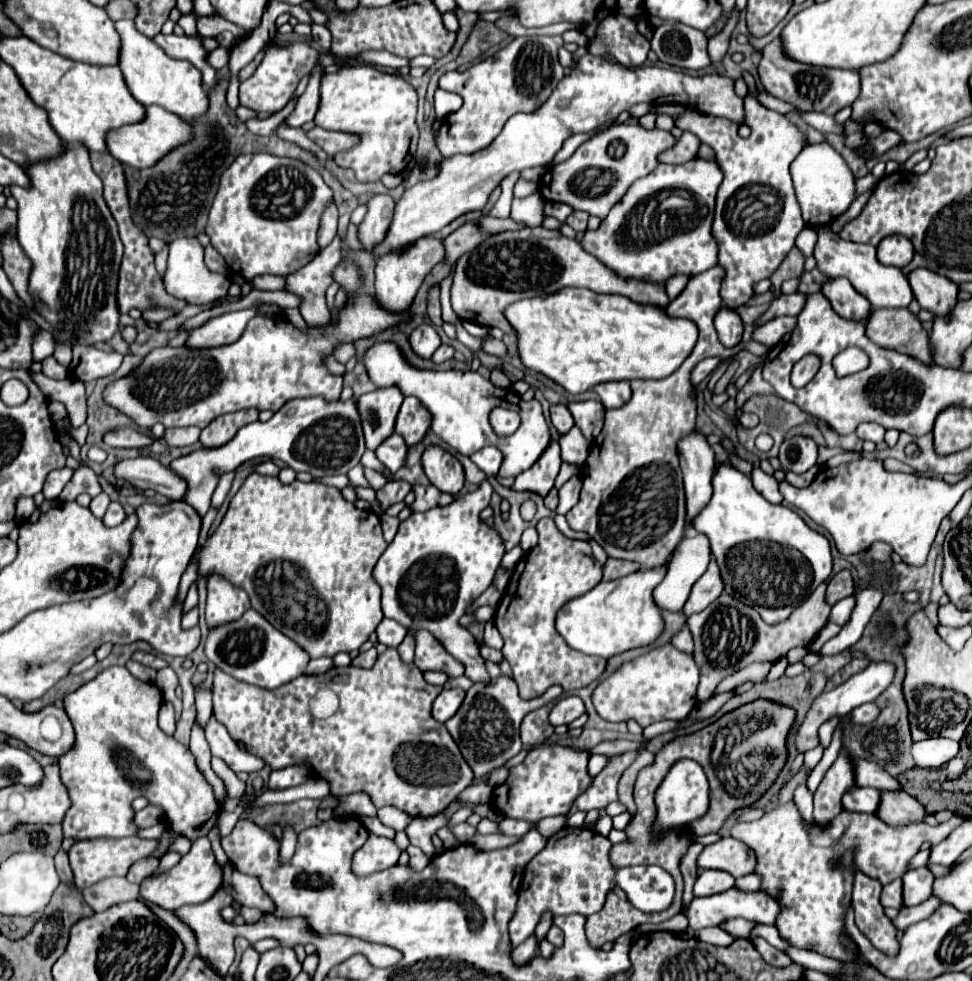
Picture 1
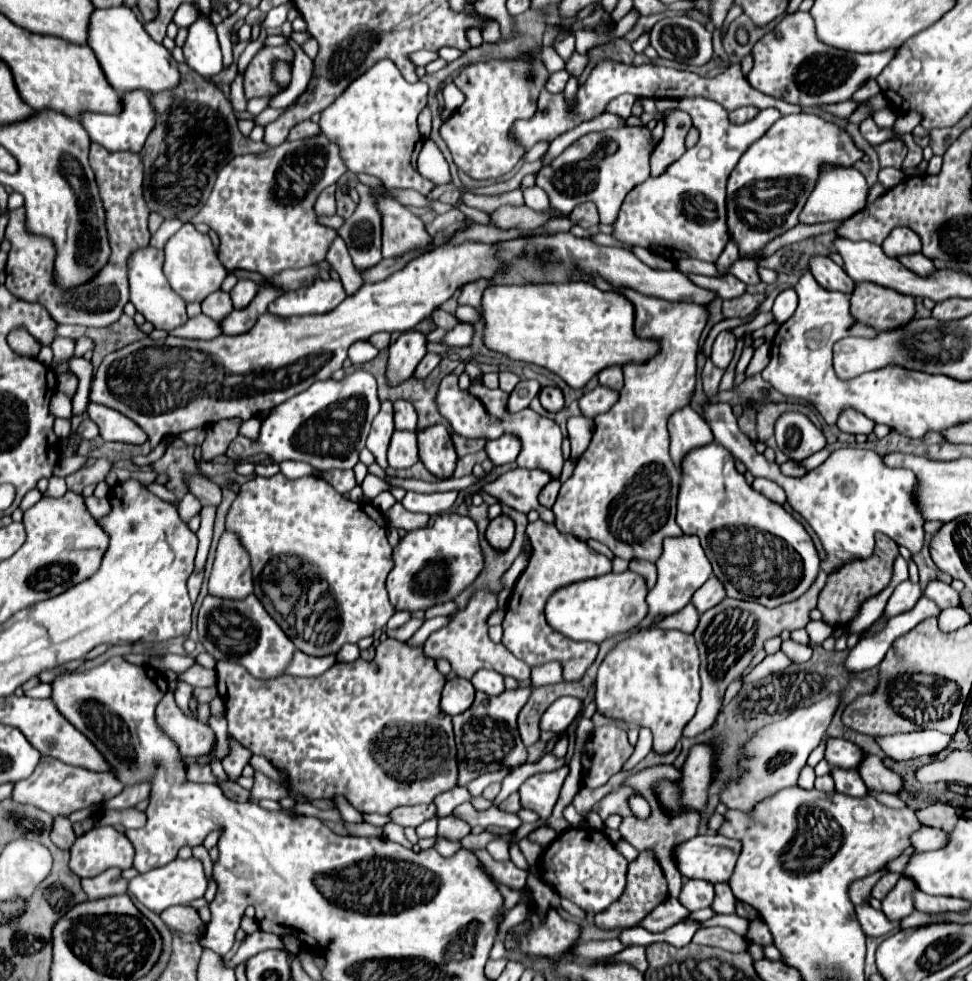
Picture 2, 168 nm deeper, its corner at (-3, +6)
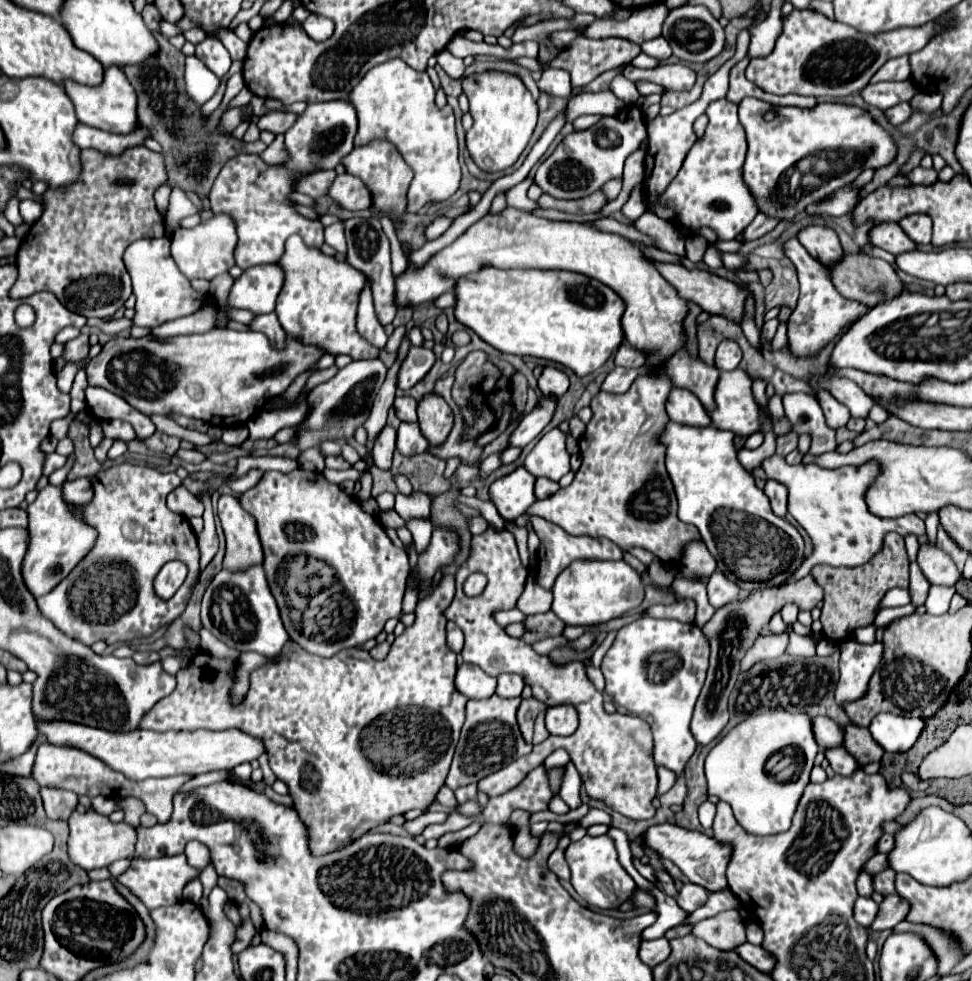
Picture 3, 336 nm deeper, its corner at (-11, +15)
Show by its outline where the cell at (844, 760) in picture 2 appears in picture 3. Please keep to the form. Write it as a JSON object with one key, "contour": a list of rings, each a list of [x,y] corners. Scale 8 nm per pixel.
{"contour":[[[826,716],[812,718],[812,732],[814,732],[814,740],[816,740],[816,744],[820,744],[820,748],[840,746],[840,742],[842,742],[840,724],[836,724],[834,720],[830,720]]]}

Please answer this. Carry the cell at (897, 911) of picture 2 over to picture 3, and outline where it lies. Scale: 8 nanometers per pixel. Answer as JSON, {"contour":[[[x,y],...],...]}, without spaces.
{"contour":[[[898,894],[886,896],[880,904],[880,910],[878,910],[874,922],[868,926],[868,930],[878,932],[878,930],[894,928],[898,922],[902,922],[906,918],[906,912],[908,912],[908,902],[906,900],[902,900]]]}

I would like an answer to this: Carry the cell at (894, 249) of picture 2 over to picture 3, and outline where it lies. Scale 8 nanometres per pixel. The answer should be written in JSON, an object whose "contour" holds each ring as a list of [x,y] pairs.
{"contour":[[[910,214],[898,222],[902,230],[916,242],[916,244],[930,244],[932,240],[932,220],[928,214]]]}

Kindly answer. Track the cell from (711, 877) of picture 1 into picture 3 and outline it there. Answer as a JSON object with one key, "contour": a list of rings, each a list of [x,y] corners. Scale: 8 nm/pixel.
{"contour":[[[686,882],[676,896],[676,902],[686,914],[692,914],[696,908],[700,908],[706,902],[706,898],[708,898],[708,892],[702,892],[702,888],[698,888],[696,884]]]}

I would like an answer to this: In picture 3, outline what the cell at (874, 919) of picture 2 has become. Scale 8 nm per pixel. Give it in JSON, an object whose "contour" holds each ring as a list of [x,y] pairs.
{"contour":[[[858,898],[856,904],[854,904],[854,920],[860,924],[860,926],[868,926],[870,922],[874,922],[874,916],[878,912],[878,906],[872,898]]]}

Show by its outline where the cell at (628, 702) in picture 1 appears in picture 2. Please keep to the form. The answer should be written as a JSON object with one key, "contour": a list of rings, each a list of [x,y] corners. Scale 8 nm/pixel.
{"contour":[[[648,629],[620,641],[602,661],[596,677],[596,705],[610,719],[650,727],[658,753],[674,749],[684,725],[694,717],[701,679],[699,651],[694,637],[682,631]]]}

